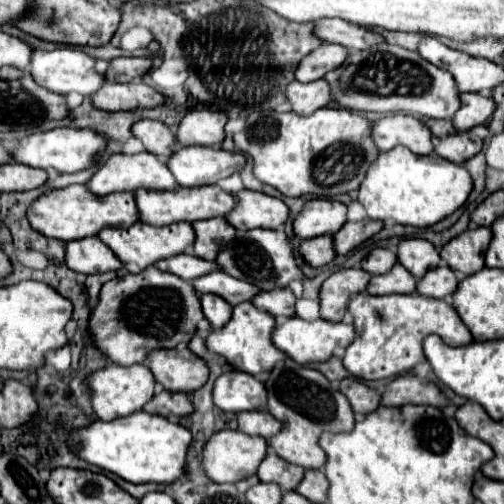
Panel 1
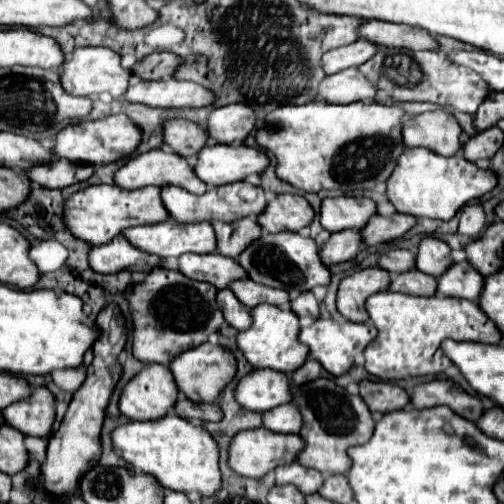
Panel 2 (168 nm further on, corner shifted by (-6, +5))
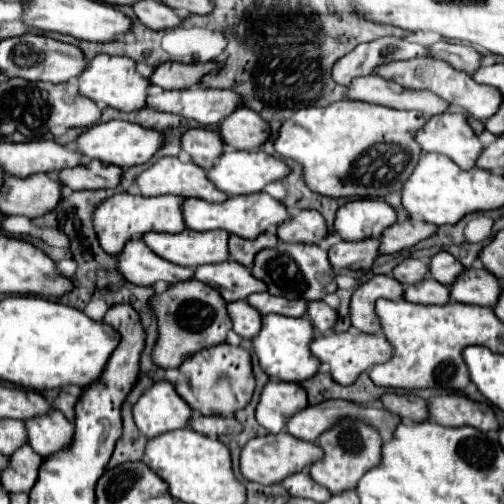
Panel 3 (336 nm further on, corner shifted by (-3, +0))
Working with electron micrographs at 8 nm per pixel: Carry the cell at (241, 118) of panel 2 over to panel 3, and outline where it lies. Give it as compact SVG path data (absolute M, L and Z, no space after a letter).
M239 107L221 123L219 133L229 149L257 151L269 139L271 127L253 109Z

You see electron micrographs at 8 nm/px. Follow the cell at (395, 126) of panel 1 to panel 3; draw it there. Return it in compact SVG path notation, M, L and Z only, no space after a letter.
M443 113L431 117L425 127L415 133L415 141L423 151L447 155L463 169L473 169L483 151L481 141L463 113Z

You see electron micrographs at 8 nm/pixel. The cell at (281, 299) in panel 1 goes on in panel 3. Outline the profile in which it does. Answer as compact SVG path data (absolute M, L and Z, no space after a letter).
M311 301L307 315L309 315L311 323L315 325L317 335L325 335L337 323L337 311L331 309L325 301Z

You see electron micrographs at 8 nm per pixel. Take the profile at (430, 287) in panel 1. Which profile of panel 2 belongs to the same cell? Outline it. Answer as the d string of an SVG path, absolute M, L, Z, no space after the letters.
M456 262L442 276L436 278L436 294L476 300L482 292L482 276L468 264Z

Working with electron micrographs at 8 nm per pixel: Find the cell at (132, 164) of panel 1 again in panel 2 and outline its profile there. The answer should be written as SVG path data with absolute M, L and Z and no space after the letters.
M160 148L130 158L114 174L114 182L126 190L170 184L180 186L192 194L204 194L208 190L208 186L194 174L186 158L174 152L164 152Z

